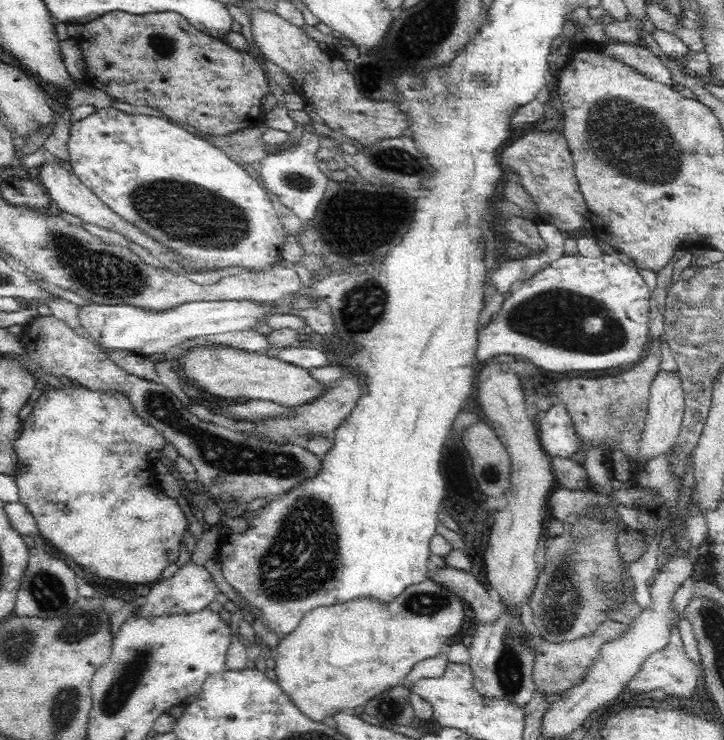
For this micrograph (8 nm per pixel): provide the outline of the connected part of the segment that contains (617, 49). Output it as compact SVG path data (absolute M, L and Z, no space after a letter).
M612 42L607 44L606 51L616 53L622 61L626 61L626 64L638 69L650 80L661 82L668 88L678 90L678 82L672 79L670 71L643 42Z

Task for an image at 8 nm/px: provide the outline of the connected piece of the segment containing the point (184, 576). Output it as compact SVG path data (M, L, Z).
M191 558L188 562L179 566L171 578L160 578L154 583L150 590L150 596L142 598L143 603L136 613L157 615L158 613L169 613L170 611L195 611L212 602L214 592L216 592L216 584L212 574L208 572L208 568L203 564L196 563Z

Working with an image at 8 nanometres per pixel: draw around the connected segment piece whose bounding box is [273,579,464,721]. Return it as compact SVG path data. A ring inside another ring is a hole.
M428 579L409 584L389 601L382 601L374 595L362 595L340 604L311 608L302 615L294 630L283 634L273 650L278 684L306 715L314 720L330 720L338 709L365 705L372 697L400 684L414 665L446 647L446 640L460 630L463 618L460 598Z

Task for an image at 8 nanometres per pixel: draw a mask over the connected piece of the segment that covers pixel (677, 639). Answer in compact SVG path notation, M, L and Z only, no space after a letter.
M674 630L672 632L672 638L670 638L670 644L650 656L649 660L642 665L642 669L638 672L637 677L633 679L633 682L628 686L628 692L634 692L634 690L640 690L640 692L650 692L654 689L662 689L668 698L691 698L695 695L698 688L698 682L700 676L703 674L703 669L688 656L683 646L683 640L679 635L679 631Z

